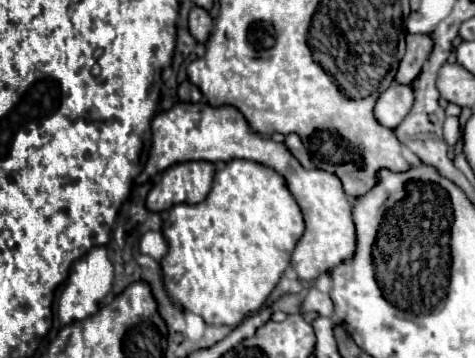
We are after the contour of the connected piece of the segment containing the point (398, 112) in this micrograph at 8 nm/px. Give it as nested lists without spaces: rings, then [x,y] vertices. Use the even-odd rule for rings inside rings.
[[[391,84],[375,104],[375,118],[387,128],[397,128],[401,120],[409,114],[411,106],[413,106],[413,88]]]

